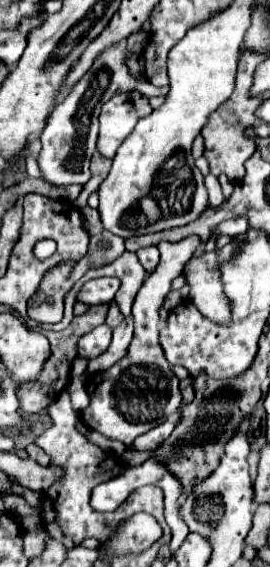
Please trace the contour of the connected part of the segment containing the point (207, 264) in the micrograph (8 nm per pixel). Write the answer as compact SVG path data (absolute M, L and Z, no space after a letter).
M205 252L199 258L191 258L183 268L183 276L191 288L189 300L197 306L197 310L209 320L227 322L231 308L223 296L215 252Z

